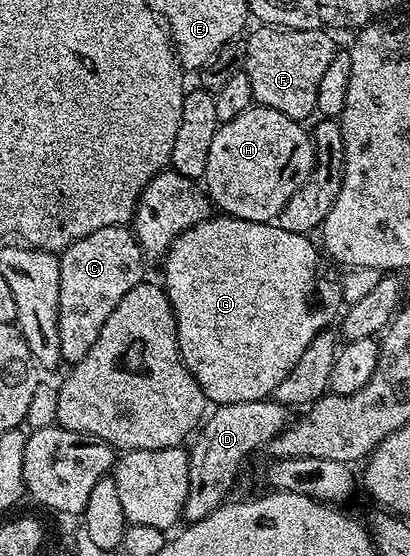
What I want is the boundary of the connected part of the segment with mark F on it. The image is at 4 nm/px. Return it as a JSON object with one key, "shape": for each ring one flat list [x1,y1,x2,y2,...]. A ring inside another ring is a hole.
{"shape":[[266,24,256,27,245,38,245,72,249,76,249,88,253,88,255,102,265,108,285,112,285,116,294,122,307,120,310,114,316,113,317,88,321,84,321,76,325,76,330,61,337,53,337,46,331,39,334,37,324,29,284,30,282,26]]}

